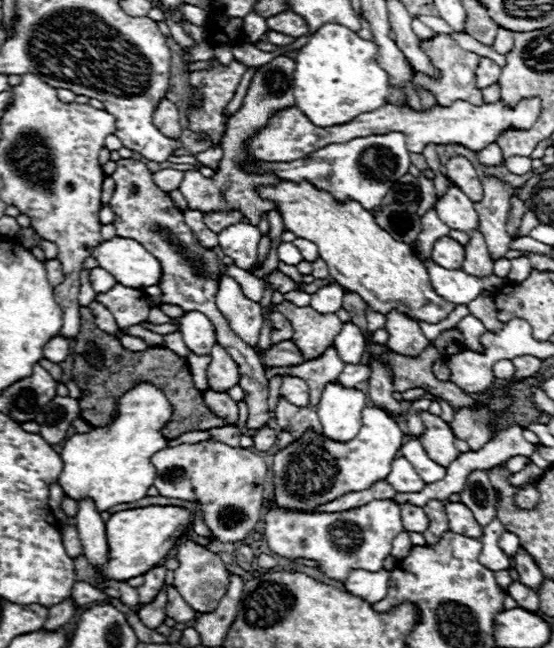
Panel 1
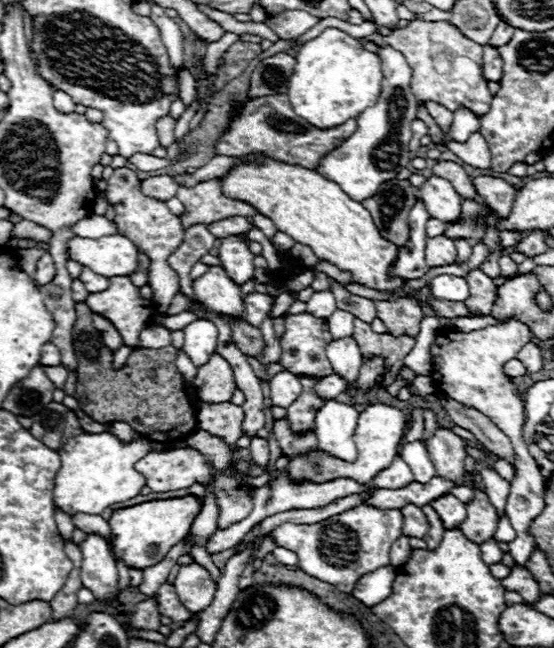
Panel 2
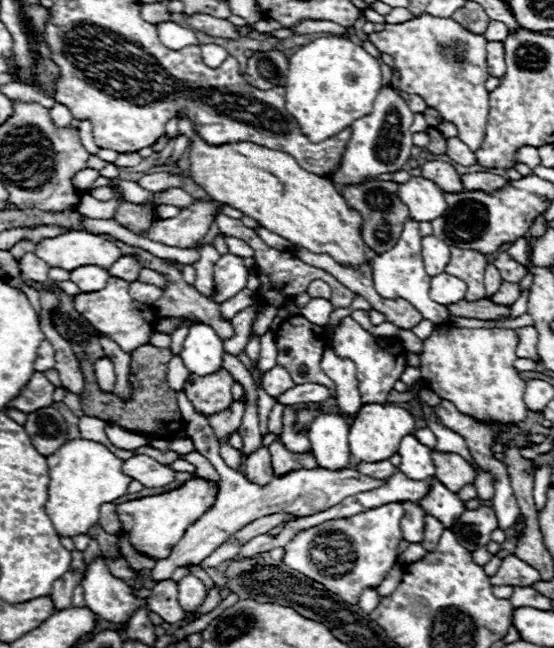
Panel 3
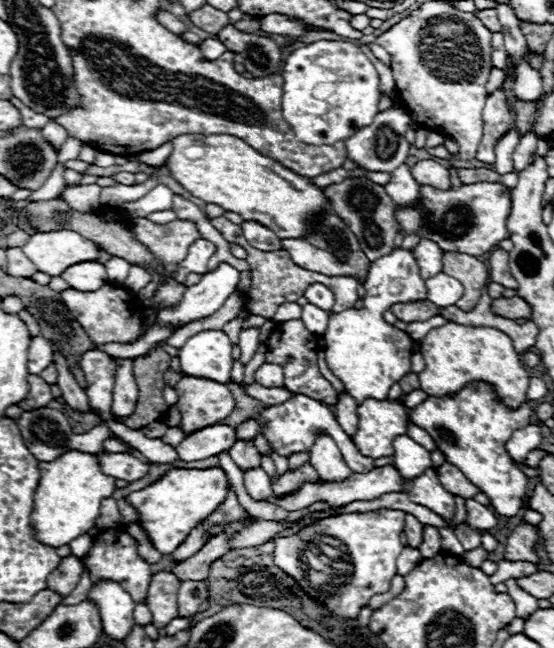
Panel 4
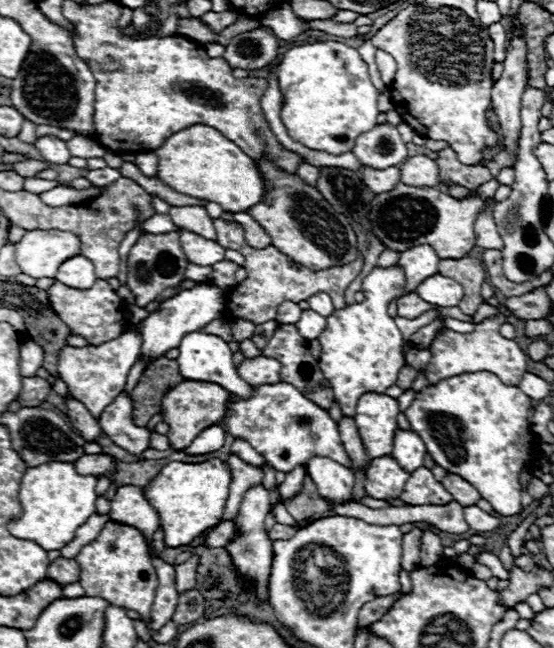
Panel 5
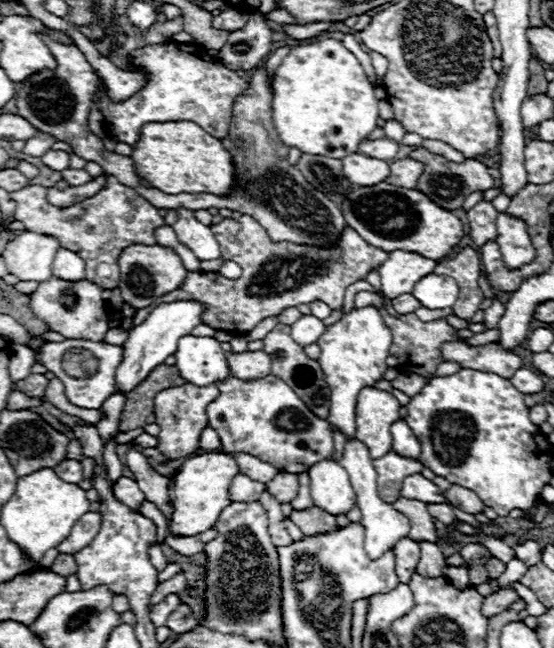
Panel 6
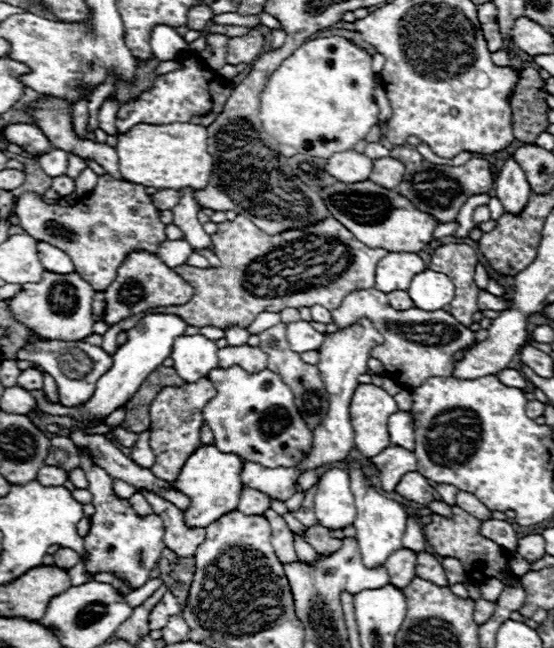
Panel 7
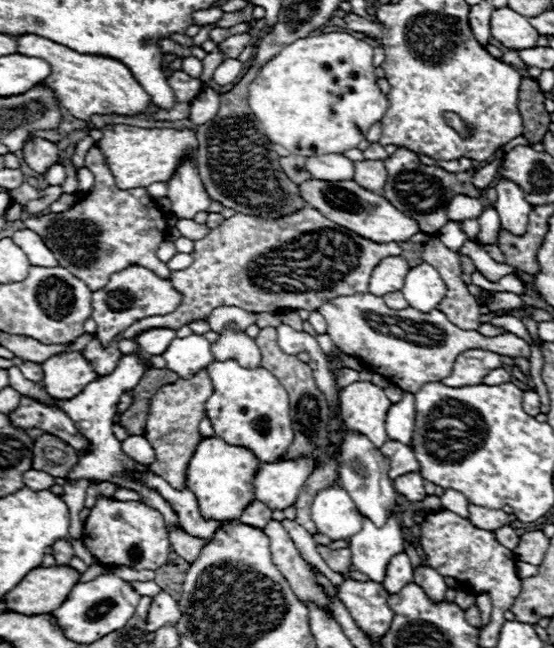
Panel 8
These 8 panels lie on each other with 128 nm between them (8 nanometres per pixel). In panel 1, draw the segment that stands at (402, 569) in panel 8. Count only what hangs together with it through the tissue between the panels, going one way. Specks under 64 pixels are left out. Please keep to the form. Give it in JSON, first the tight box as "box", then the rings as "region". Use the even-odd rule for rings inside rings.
{"box":[400,504,428,532],"region":[[[400,504],[400,512],[404,516],[404,530],[406,532],[424,532],[428,528],[428,516],[424,508],[414,506],[414,504]]]}

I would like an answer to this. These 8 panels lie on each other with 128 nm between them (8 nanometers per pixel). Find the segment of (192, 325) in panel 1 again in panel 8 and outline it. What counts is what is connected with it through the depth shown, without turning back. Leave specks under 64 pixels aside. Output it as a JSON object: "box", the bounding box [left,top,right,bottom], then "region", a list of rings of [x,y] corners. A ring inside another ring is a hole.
{"box":[162,334,214,378],"region":[[[200,334],[172,340],[172,344],[162,356],[168,362],[168,368],[180,378],[192,378],[196,372],[200,372],[214,360],[212,344]]]}

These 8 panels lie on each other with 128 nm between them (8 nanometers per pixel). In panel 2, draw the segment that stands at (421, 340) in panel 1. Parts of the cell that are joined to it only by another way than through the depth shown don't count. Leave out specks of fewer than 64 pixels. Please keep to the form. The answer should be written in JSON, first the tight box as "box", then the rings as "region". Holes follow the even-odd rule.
{"box":[374,298,424,336],"region":[[[400,298],[396,302],[386,302],[378,300],[374,302],[378,310],[378,318],[386,324],[388,332],[392,336],[418,336],[420,332],[420,320],[424,318],[420,306],[414,300]]]}

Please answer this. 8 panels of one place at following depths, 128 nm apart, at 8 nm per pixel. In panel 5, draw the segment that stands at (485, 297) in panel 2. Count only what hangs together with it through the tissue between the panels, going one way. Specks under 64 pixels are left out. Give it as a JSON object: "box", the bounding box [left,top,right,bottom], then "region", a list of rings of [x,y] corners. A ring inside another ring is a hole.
{"box":[438,256,486,316],"region":[[[470,256],[458,258],[458,260],[440,260],[438,272],[448,278],[454,278],[456,282],[462,284],[464,298],[460,300],[458,308],[464,314],[472,316],[478,310],[478,306],[484,302],[484,298],[480,294],[482,282],[486,280],[484,264],[478,258],[470,258]]]}

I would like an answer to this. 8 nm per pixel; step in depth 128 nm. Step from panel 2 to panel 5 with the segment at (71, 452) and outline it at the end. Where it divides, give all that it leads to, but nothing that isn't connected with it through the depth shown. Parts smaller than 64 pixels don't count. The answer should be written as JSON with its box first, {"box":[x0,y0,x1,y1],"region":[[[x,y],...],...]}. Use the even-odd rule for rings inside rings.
{"box":[10,462,96,550],"region":[[[48,462],[36,468],[28,468],[20,486],[24,514],[20,520],[10,524],[12,536],[32,540],[46,550],[64,548],[74,540],[76,528],[82,526],[92,514],[96,514],[96,482],[96,476],[80,476],[74,462]]]}

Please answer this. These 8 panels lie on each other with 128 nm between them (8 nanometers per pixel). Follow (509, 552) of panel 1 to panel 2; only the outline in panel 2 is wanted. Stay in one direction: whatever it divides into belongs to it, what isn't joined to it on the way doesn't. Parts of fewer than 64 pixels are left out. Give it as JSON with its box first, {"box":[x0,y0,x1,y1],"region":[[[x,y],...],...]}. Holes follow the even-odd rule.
{"box":[494,516,516,544],"region":[[[506,516],[498,522],[498,528],[496,528],[496,532],[494,532],[494,538],[496,538],[498,542],[506,542],[506,544],[510,544],[510,542],[516,538],[516,532],[514,532],[514,528],[510,526],[510,522],[508,522]]]}

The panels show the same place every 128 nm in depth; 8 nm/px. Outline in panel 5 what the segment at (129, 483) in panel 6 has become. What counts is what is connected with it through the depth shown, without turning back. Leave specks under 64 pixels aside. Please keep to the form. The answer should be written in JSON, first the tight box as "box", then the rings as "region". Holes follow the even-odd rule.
{"box":[110,486,178,630],"region":[[[122,486],[116,490],[112,498],[110,518],[138,528],[146,534],[146,538],[150,538],[158,530],[158,514],[148,504],[142,488],[138,486]],[[152,558],[152,564],[156,568],[158,586],[156,586],[156,598],[154,598],[154,604],[150,610],[150,628],[160,630],[166,622],[172,620],[172,614],[178,604],[178,594],[174,594],[176,572],[174,572],[172,564],[162,562],[160,558]]]}

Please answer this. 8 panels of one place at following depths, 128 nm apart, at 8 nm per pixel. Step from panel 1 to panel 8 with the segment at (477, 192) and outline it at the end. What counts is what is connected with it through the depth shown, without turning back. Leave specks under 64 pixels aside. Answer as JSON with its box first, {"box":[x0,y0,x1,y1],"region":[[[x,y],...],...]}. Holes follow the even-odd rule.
{"box":[354,160,388,192],"region":[[[362,160],[356,162],[356,176],[354,180],[362,186],[368,188],[372,192],[384,192],[384,184],[386,184],[388,172],[384,166],[384,160]]]}

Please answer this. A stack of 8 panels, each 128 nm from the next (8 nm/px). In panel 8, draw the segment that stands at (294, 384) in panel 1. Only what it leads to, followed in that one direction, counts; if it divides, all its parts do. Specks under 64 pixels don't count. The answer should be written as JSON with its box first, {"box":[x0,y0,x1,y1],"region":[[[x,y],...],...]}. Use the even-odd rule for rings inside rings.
{"box":[212,328,262,368],"region":[[[226,328],[220,334],[220,340],[212,344],[214,360],[236,360],[244,368],[258,368],[262,362],[260,348],[244,332],[234,332]]]}

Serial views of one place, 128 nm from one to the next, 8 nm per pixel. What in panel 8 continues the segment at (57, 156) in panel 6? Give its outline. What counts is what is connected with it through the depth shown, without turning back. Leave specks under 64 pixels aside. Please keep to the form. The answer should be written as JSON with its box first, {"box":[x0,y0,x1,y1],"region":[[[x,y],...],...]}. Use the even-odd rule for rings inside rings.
{"box":[44,162,66,184],"region":[[[56,162],[56,164],[52,164],[52,166],[44,172],[44,178],[46,178],[48,184],[62,184],[64,178],[66,178],[66,170],[64,170],[64,166],[62,166],[60,162]]]}

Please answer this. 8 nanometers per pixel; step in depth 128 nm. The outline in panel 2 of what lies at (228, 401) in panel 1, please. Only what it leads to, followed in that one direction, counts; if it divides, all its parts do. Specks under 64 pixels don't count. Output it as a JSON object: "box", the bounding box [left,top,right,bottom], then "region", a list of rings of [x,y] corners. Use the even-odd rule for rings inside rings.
{"box":[196,402,244,448],"region":[[[200,402],[196,418],[200,430],[212,432],[214,436],[224,436],[224,440],[228,440],[228,444],[236,448],[236,440],[242,436],[242,420],[244,420],[242,406],[236,406],[232,402],[224,404]]]}

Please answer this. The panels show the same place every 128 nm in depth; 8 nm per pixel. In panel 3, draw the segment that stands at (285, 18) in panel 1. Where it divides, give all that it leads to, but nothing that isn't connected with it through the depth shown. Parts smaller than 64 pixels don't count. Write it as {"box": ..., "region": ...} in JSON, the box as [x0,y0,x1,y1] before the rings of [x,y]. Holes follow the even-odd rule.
{"box":[290,14,490,152],"region":[[[428,14],[416,16],[414,20],[402,22],[402,24],[390,24],[390,30],[372,32],[370,42],[380,52],[386,52],[394,58],[396,68],[400,70],[400,88],[406,94],[418,94],[424,98],[424,102],[438,110],[446,122],[454,122],[458,128],[458,138],[476,152],[484,140],[486,130],[486,118],[490,112],[488,104],[488,90],[484,86],[488,72],[486,72],[486,38],[476,36],[460,28],[460,24],[452,22],[450,18],[434,18]],[[302,20],[300,24],[290,28],[294,34],[316,34],[316,32],[330,32],[336,36],[344,36],[344,26],[330,22],[330,20]],[[462,64],[474,64],[478,66],[484,76],[482,82],[472,84],[464,78],[460,78],[460,66]]]}

